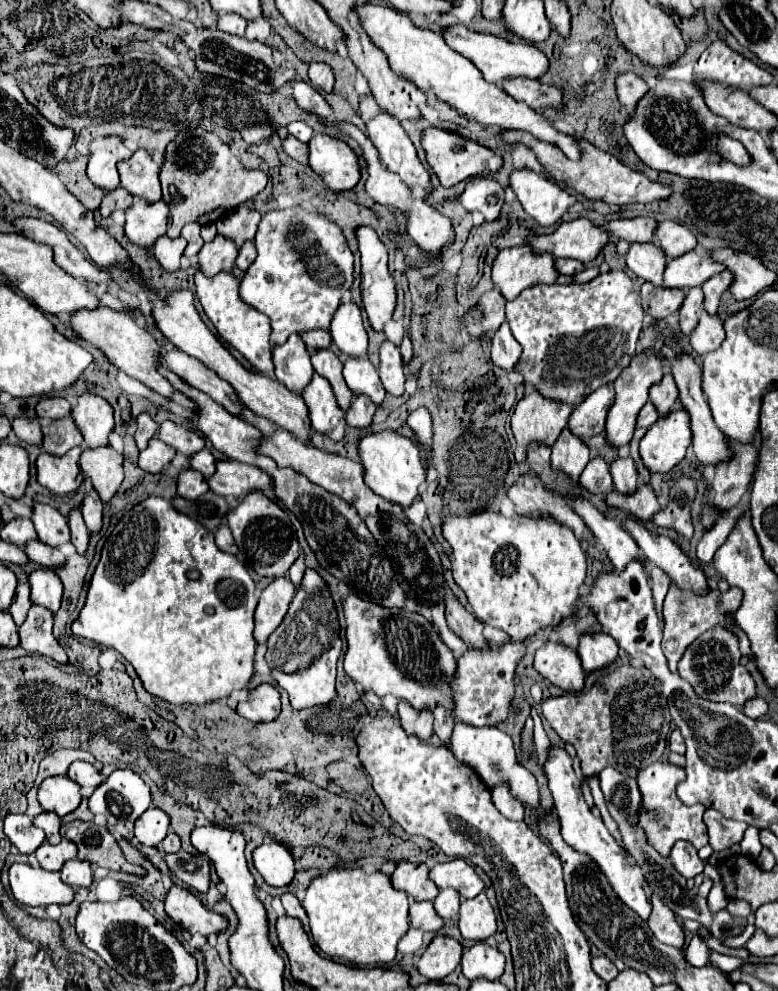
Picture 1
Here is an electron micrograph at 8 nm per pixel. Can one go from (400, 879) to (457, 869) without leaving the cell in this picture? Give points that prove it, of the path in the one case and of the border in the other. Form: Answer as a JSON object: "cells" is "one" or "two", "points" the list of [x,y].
{"cells":"two","points":[[430,867],[429,878],[440,889]]}

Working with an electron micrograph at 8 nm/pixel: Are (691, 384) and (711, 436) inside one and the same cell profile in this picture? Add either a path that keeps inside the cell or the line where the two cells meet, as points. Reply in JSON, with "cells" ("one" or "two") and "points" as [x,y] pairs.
{"cells":"one","points":[[703,412]]}

